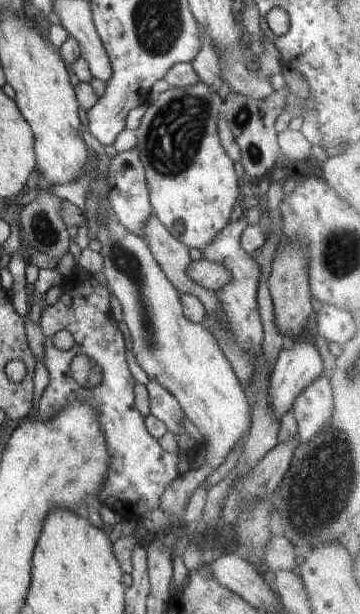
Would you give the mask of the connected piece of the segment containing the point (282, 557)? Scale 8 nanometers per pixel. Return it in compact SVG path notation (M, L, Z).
M284 534L272 535L263 552L266 566L276 571L298 571L295 558L295 547Z

